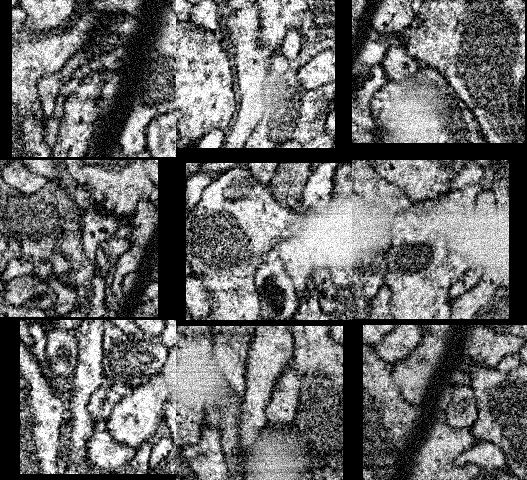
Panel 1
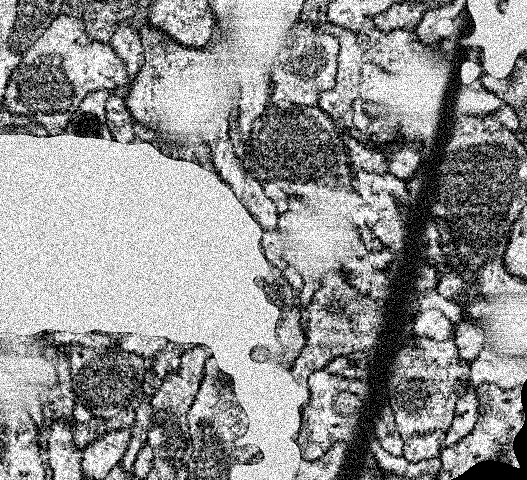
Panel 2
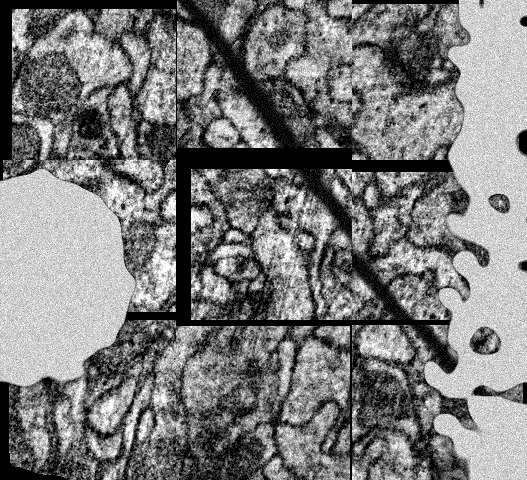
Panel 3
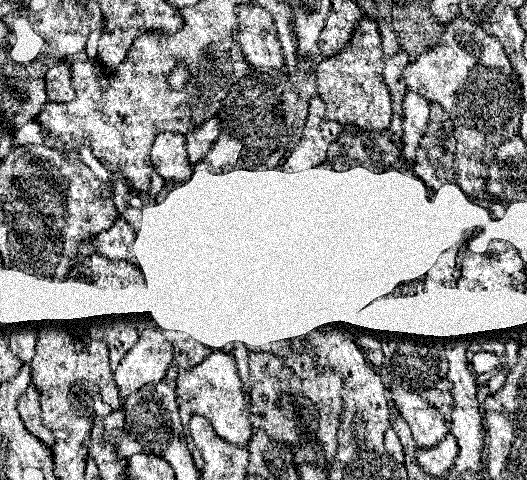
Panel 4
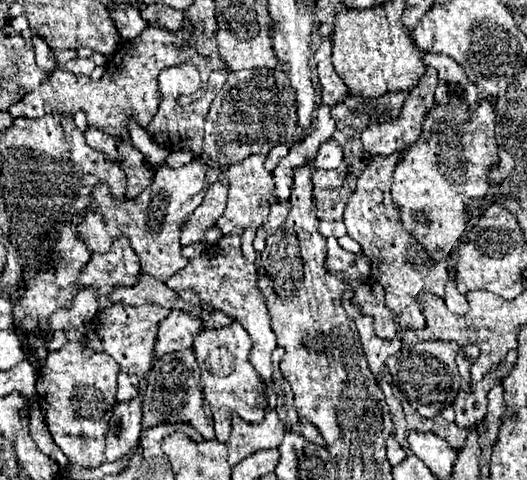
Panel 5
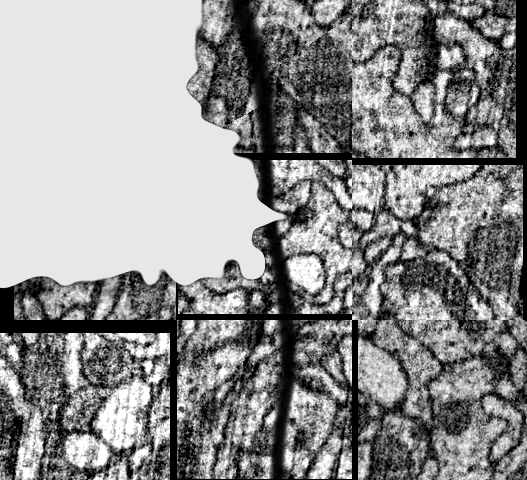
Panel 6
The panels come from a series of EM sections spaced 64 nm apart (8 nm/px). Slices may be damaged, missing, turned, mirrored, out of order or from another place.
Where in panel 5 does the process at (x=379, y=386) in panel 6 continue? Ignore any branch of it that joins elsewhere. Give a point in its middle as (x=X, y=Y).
(x=175, y=332)

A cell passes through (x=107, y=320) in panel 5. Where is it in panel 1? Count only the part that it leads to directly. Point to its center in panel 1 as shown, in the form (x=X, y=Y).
(x=386, y=201)

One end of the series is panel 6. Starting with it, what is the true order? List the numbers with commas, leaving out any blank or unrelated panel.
6, 1, 4, 3, 2, 5

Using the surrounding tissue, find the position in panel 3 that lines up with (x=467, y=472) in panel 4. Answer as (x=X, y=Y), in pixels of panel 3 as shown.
(x=68, y=455)

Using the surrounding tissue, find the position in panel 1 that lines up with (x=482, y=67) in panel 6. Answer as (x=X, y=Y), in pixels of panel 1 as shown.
(x=479, y=387)

